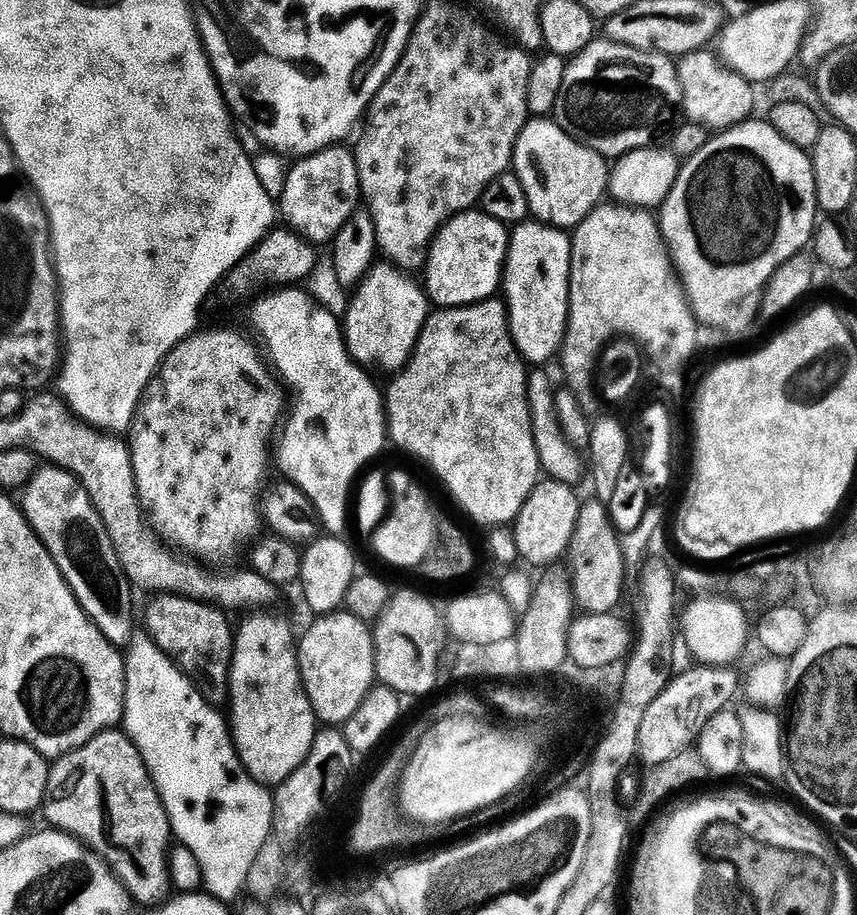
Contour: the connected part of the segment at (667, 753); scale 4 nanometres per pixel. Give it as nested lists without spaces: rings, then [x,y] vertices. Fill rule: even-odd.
[[[700,664],[673,677],[666,691],[650,704],[639,732],[639,759],[653,768],[689,749],[697,739],[703,720],[714,713],[725,711],[731,704],[740,684],[734,680],[717,680],[715,667]]]

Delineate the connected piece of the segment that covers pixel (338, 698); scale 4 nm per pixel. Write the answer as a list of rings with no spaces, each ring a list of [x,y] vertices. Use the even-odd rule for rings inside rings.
[[[347,610],[335,611],[329,615],[321,615],[319,618],[313,620],[313,624],[305,630],[304,637],[302,637],[301,640],[299,637],[298,640],[296,660],[300,664],[300,677],[304,683],[306,694],[312,703],[312,709],[316,712],[317,721],[324,726],[342,726],[358,710],[358,706],[362,706],[362,702],[368,697],[368,693],[372,691],[374,685],[377,683],[373,633],[370,631],[369,625],[365,623],[365,621],[359,620],[357,616],[352,615],[352,613]]]

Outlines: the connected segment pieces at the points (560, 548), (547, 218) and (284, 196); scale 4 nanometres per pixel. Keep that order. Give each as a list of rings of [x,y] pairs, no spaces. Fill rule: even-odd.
[[[551,478],[541,479],[536,485],[536,489],[532,491],[514,521],[519,559],[524,564],[525,562],[538,566],[553,564],[567,553],[582,505],[581,498],[572,492],[574,492],[573,485],[561,484]]]
[[[532,118],[520,129],[516,145],[512,147],[511,171],[522,182],[522,190],[528,199],[529,213],[539,223],[551,224],[553,228],[572,230],[588,216],[594,208],[594,202],[588,195],[596,188],[596,163],[598,157],[588,149],[587,144],[579,144],[561,130],[552,118]]]
[[[344,146],[321,148],[320,151],[313,152],[310,156],[297,159],[293,163],[296,165],[289,170],[288,177],[284,180],[284,189],[280,192],[280,200],[278,196],[278,212],[283,223],[292,231],[307,237],[308,240],[318,246],[331,245],[344,227],[350,223],[357,211],[355,208],[356,200],[358,204],[358,197],[360,196],[360,179],[358,178],[356,158],[349,149],[347,152],[346,149],[340,147]]]

